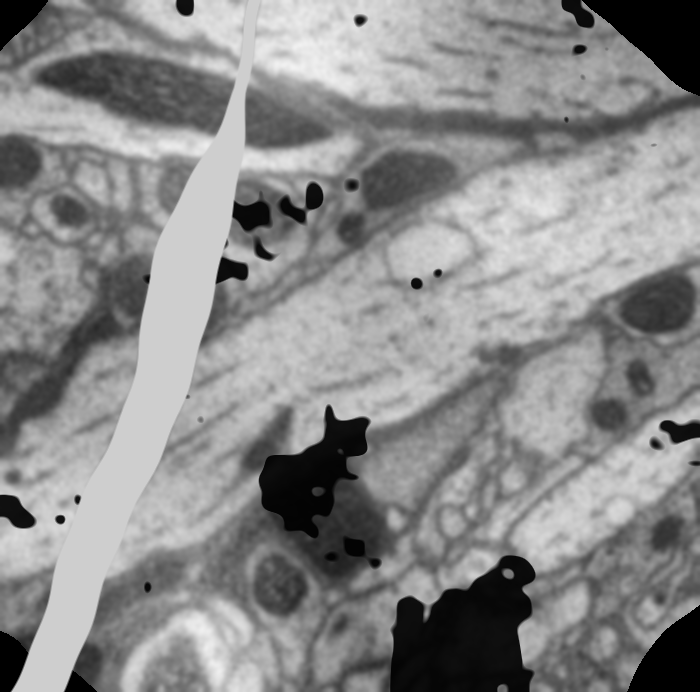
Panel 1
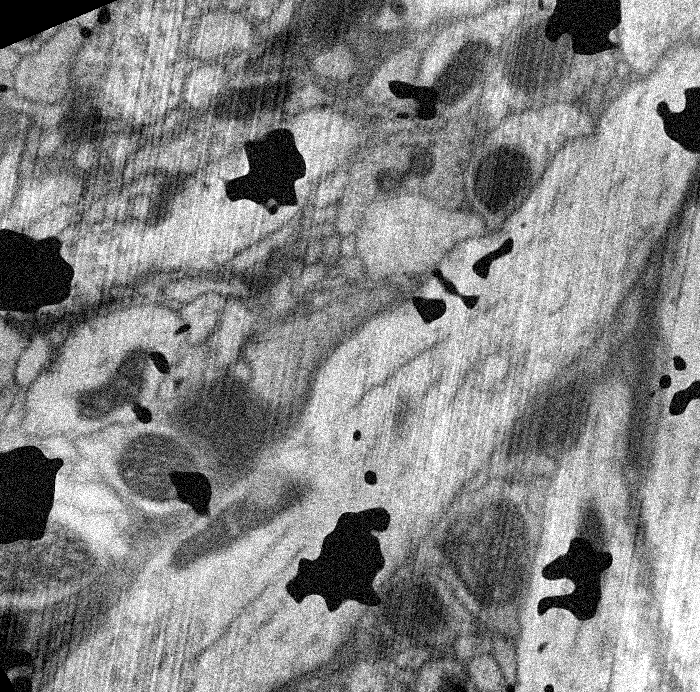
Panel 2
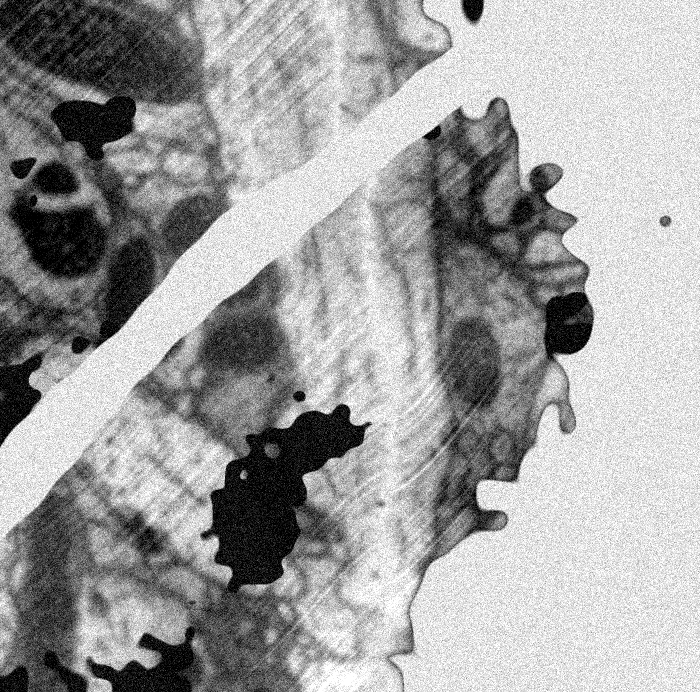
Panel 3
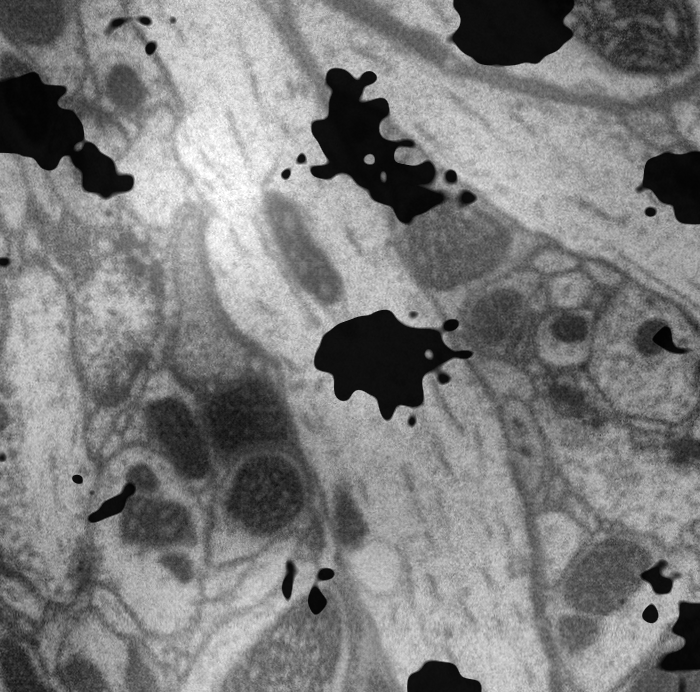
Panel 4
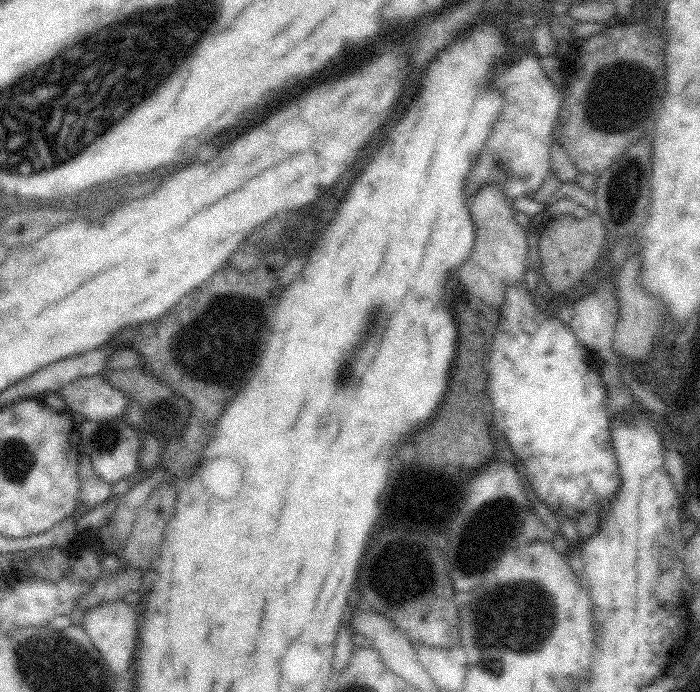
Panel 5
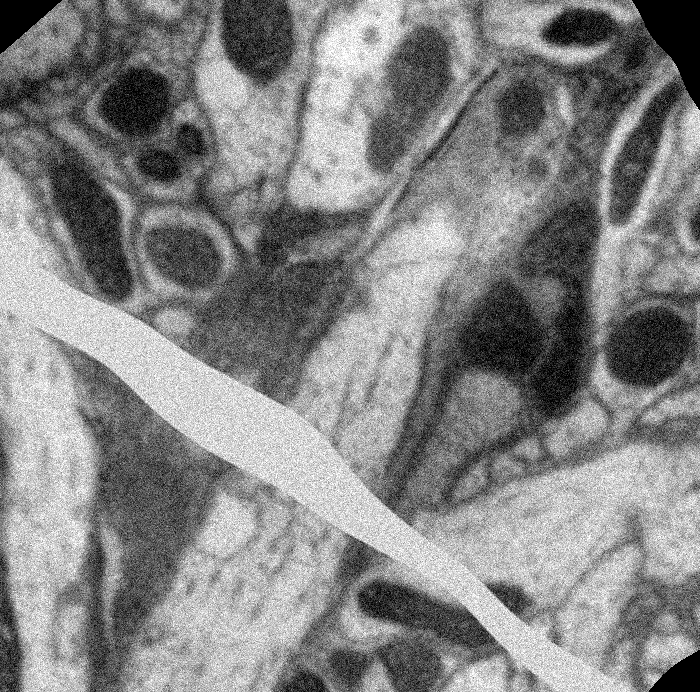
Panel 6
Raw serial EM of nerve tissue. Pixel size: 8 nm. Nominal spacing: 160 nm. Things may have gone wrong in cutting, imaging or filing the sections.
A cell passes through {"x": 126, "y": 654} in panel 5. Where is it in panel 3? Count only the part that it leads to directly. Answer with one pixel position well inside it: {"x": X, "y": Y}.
{"x": 421, "y": 25}

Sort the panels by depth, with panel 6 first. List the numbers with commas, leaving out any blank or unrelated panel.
6, 1, 2, 4, 5, 3

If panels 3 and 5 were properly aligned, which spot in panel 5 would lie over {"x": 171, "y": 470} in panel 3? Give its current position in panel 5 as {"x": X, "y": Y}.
{"x": 543, "y": 404}

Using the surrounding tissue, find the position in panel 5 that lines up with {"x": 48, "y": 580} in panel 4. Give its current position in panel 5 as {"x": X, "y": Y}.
{"x": 630, "y": 670}

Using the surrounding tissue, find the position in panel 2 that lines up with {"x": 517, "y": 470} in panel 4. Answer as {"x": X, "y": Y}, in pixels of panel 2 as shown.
{"x": 302, "y": 691}

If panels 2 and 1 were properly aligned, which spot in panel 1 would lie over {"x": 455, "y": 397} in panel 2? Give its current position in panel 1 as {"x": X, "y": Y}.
{"x": 398, "y": 283}

